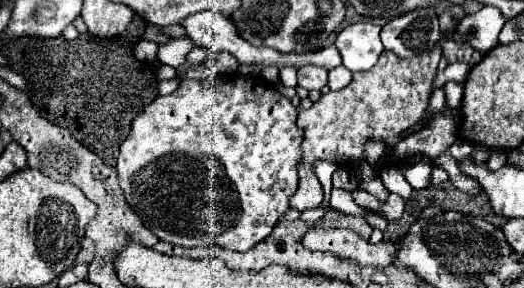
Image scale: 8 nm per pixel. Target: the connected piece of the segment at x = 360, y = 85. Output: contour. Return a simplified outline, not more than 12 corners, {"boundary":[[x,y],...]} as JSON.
{"boundary":[[439,44],[385,50],[299,112],[291,208],[323,202],[317,158],[357,170],[369,138],[393,148],[431,98]]}

